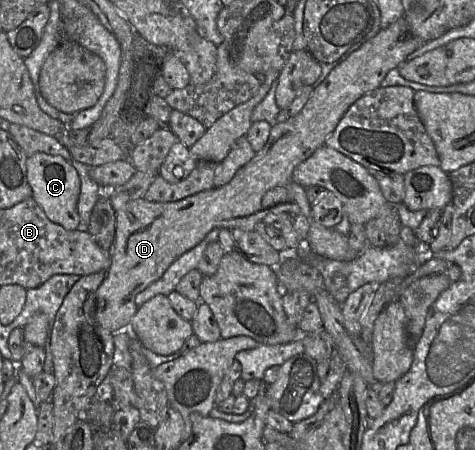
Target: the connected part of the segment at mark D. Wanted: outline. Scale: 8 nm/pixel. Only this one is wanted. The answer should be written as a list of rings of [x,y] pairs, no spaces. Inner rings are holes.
[[[404,18],[382,28],[377,35],[364,42],[346,60],[337,65],[326,79],[314,88],[311,97],[299,114],[286,122],[277,122],[272,126],[265,146],[241,167],[227,184],[174,202],[134,199],[116,210],[116,232],[110,248],[110,266],[96,295],[96,314],[100,324],[111,332],[129,326],[139,308],[135,302],[136,295],[157,281],[178,257],[203,241],[210,231],[215,228],[240,228],[245,231],[255,231],[256,224],[262,221],[267,214],[284,212],[292,217],[298,214],[306,216],[310,221],[310,229],[304,245],[307,245],[315,254],[328,259],[338,261],[355,259],[359,254],[350,248],[348,235],[339,233],[335,228],[327,228],[313,219],[312,204],[307,198],[306,188],[294,182],[292,174],[300,163],[309,158],[319,147],[325,145],[327,137],[335,130],[340,119],[354,102],[380,87],[381,81],[390,70],[406,62],[407,56],[425,43],[411,33]]]

